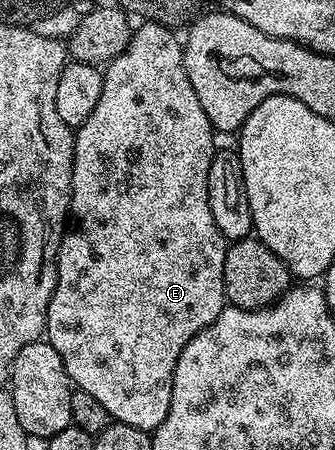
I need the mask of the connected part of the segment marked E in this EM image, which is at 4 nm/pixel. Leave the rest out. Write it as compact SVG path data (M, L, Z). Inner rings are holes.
M143 22L139 25L132 31L131 41L122 54L106 65L101 98L97 106L93 106L93 114L89 114L89 118L85 118L83 125L74 133L71 211L55 263L57 286L49 302L45 339L53 346L53 350L57 350L57 354L61 354L61 362L65 362L65 370L72 385L78 391L97 398L97 402L109 410L112 421L154 433L161 422L165 422L165 414L169 414L173 398L173 370L177 366L177 358L181 358L181 350L185 350L189 338L212 324L225 307L223 271L229 244L223 239L221 230L217 230L217 222L213 222L213 210L209 210L209 166L217 151L217 133L211 127L205 110L201 110L201 101L189 83L189 74L185 74L180 37L175 37L175 32L164 24Z

